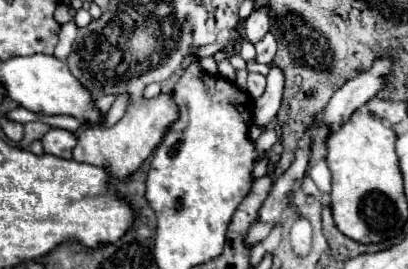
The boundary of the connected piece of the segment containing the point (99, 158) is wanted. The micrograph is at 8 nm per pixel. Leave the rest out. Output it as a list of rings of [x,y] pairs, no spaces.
[[[174,91],[160,93],[152,99],[140,99],[140,103],[130,103],[124,117],[110,129],[92,127],[86,129],[78,137],[78,145],[74,147],[74,159],[78,163],[94,163],[96,167],[106,167],[112,177],[124,179],[134,173],[160,145],[164,133],[172,123],[180,119],[180,107],[174,101]]]

